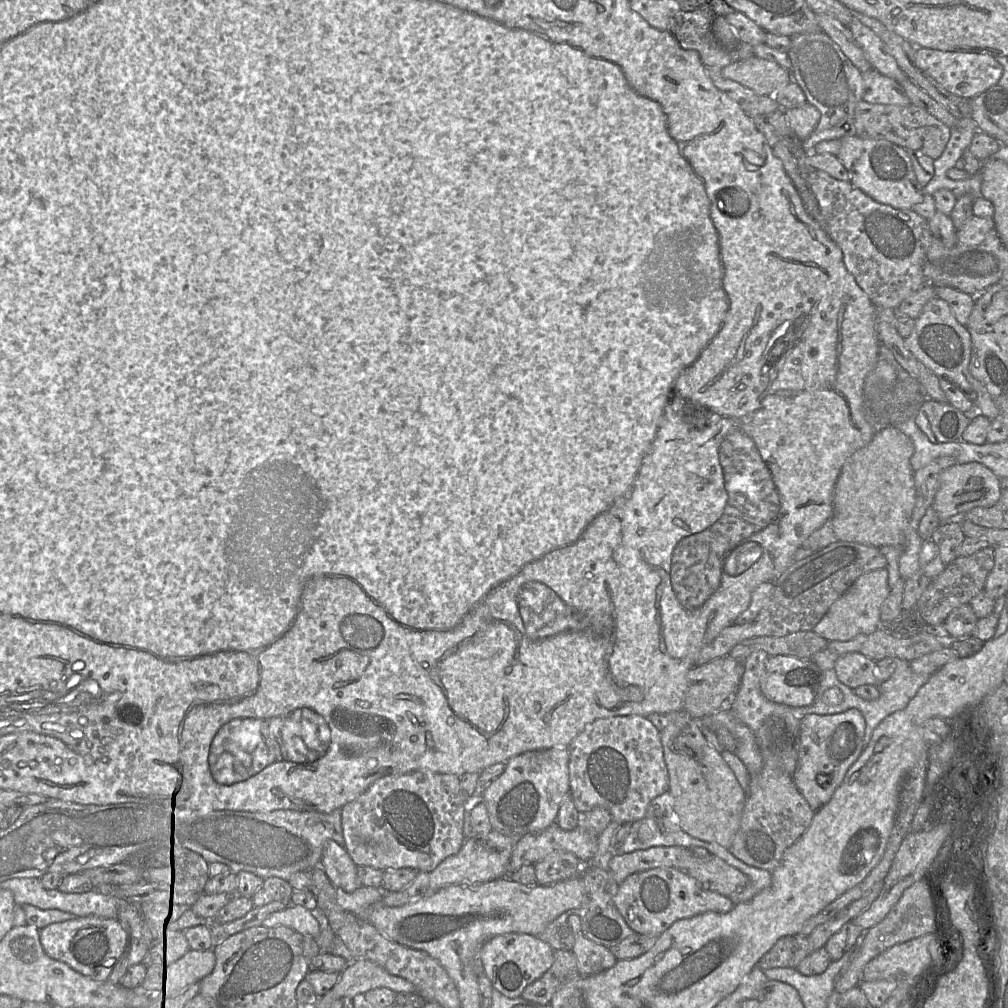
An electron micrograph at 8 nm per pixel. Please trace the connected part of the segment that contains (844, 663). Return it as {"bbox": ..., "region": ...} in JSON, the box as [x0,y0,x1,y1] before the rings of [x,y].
{"bbox":[834,652,881,689],"region":[[[850,652],[839,657],[834,665],[838,680],[851,689],[863,685],[879,687],[881,682],[875,676],[876,661],[859,652]]]}

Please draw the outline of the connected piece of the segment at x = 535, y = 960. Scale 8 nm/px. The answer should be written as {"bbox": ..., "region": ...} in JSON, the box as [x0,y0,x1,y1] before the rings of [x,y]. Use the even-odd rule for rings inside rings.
{"bbox":[480,932,554,998],"region":[[[512,932],[486,941],[480,950],[480,960],[482,972],[489,978],[493,988],[508,998],[516,998],[552,966],[554,949],[534,935]]]}

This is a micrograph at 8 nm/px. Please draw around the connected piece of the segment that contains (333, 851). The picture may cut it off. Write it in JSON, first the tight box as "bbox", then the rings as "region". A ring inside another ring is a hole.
{"bbox":[319,840,363,893],"region":[[[328,840],[319,864],[337,888],[352,893],[363,886],[357,876],[357,865],[342,844]]]}

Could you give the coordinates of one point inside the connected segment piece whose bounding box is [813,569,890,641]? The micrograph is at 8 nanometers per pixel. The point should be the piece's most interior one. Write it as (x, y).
(856, 612)

